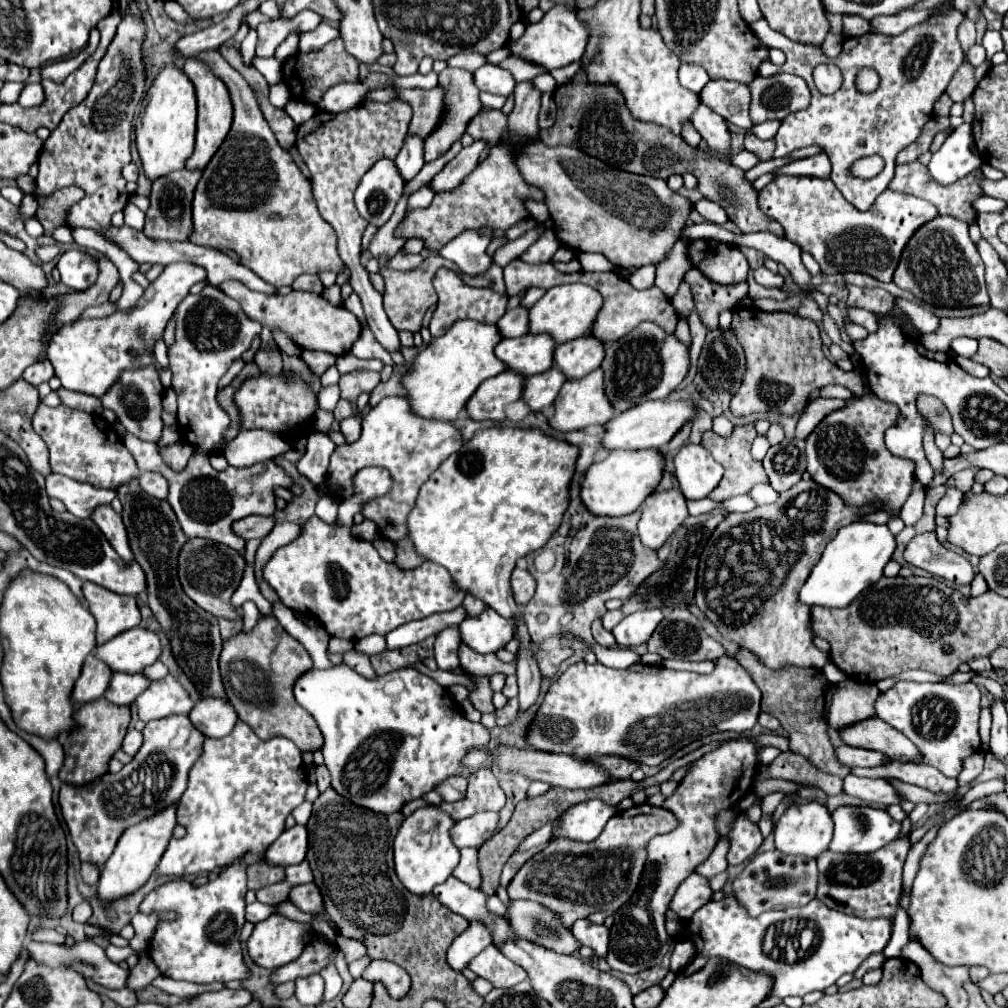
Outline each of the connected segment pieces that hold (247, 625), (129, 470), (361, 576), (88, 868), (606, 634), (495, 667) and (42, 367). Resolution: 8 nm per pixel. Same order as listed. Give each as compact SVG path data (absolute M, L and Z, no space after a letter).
M247 601L242 605L243 630L250 631L258 622L261 613L252 601Z
M38 405L34 413L34 429L44 439L50 453L52 473L66 475L70 479L90 483L96 489L118 489L122 483L140 477L140 471L118 437L116 429L100 415L90 415L78 409L60 405L56 409Z
M382 467L360 469L354 479L354 487L352 487L354 495L350 495L350 499L342 501L339 505L340 527L330 527L324 521L320 521L318 517L308 519L302 525L302 527L306 527L306 531L296 541L276 549L274 555L270 557L270 561L262 567L262 577L274 587L280 601L296 613L316 617L332 637L358 641L372 633L386 635L392 629L396 629L408 621L424 619L424 617L428 617L432 613L440 613L440 611L452 611L464 601L466 591L456 591L456 587L452 587L452 575L448 575L448 571L444 571L444 567L426 561L416 569L402 571L394 563L386 563L378 555L378 551L372 547L370 541L358 539L350 533L353 517L356 513L360 513L362 503L366 503L368 499L380 497L384 491L388 491L390 485L392 485L392 477Z
M82 863L80 873L88 885L96 885L100 879L100 867L92 867L92 863Z
M596 619L592 623L592 635L594 635L594 641L602 647L616 647L616 641L614 641L614 635L610 631L606 631L600 623L600 619Z
M466 643L460 645L458 651L460 667L470 675L494 675L494 673L506 673L516 675L516 659L512 663L502 663L496 653L492 655L480 655L478 651L472 651Z
M50 361L34 363L34 365L30 365L30 367L24 371L24 375L22 375L22 379L28 381L30 385L34 385L34 387L38 387L40 383L50 381L52 377L54 377L54 367L50 365Z

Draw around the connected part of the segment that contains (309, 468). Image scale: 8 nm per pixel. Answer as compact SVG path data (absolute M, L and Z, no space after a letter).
M312 433L308 437L306 455L302 457L302 461L298 461L300 473L306 475L314 485L320 485L326 477L328 459L334 449L336 449L336 445L326 433Z

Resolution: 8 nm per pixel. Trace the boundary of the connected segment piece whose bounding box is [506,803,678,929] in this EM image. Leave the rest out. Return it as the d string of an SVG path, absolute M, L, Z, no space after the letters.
M648 803L634 805L624 813L616 813L606 823L602 835L592 843L570 841L564 837L552 839L540 853L518 869L506 891L510 899L538 901L560 913L562 923L572 929L574 921L580 917L622 907L640 885L640 873L644 871L644 847L648 841L676 827L676 817L668 809L652 807Z

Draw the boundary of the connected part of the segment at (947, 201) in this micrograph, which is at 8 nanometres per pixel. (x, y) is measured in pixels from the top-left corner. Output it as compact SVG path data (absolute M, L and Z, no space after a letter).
M918 161L906 163L906 165L896 165L896 173L894 173L894 179L890 181L890 189L892 191L900 191L900 193L908 193L908 195L916 195L928 203L932 203L940 215L950 215L950 217L956 217L956 219L962 219L962 221L972 221L976 217L976 211L972 209L972 201L976 197L982 195L980 191L980 185L978 185L978 175L982 175L982 171L972 171L972 181L970 181L970 175L968 177L962 177L958 179L956 183L952 185L940 185L938 181L934 181L934 177L928 173L926 166L922 165Z

